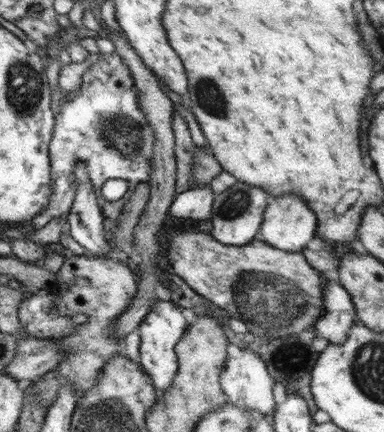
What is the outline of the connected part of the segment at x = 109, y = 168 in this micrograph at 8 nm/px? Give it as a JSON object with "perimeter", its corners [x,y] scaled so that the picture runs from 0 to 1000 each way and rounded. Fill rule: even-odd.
{"perimeter":[[[260,123],[258,139],[232,150],[216,169],[214,197],[201,213],[159,220],[159,257],[143,271],[143,292],[128,361],[133,366],[135,451],[125,475],[94,502],[81,509],[81,530],[104,530],[135,505],[159,500],[177,505],[198,442],[198,407],[193,389],[201,377],[221,377],[234,403],[255,475],[263,479],[268,500],[284,502],[305,519],[307,500],[318,498],[320,475],[336,463],[341,447],[365,421],[388,421],[398,359],[398,331],[404,317],[383,273],[359,241],[359,208],[349,201],[349,185],[339,162],[326,153],[323,139],[302,123]],[[299,412],[326,417],[333,426],[328,447],[305,465],[279,465],[263,451],[263,431],[279,417]]]}

